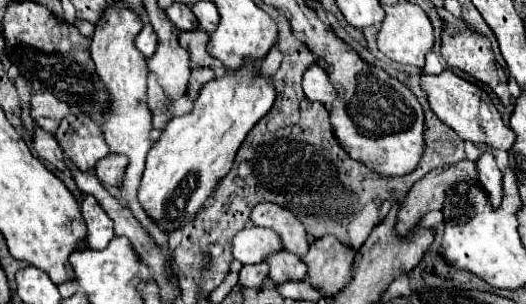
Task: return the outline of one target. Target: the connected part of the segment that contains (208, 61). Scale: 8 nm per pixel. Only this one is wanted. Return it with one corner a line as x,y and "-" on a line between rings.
202,29
180,33
180,45
190,53
190,59
192,59
196,65
200,65
200,67
210,67
210,69
218,69
220,63
208,55
206,43
208,43
208,33
202,31

